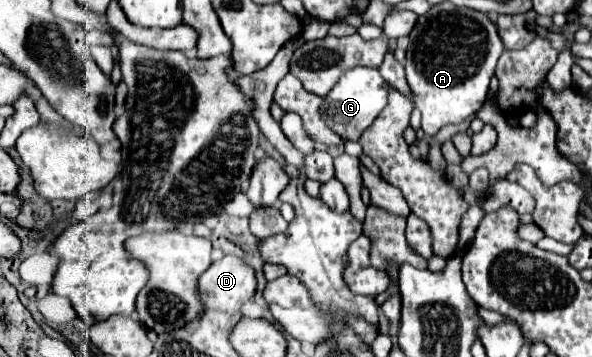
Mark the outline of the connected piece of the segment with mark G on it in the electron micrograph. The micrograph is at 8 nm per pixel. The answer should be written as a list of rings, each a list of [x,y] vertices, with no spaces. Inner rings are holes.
[[[369,67],[349,69],[349,73],[339,77],[337,85],[329,91],[329,95],[323,97],[323,101],[319,105],[321,119],[325,119],[325,123],[343,141],[359,141],[361,133],[375,121],[375,117],[387,105],[387,93],[389,93],[389,85],[379,75],[377,69],[369,69]]]

